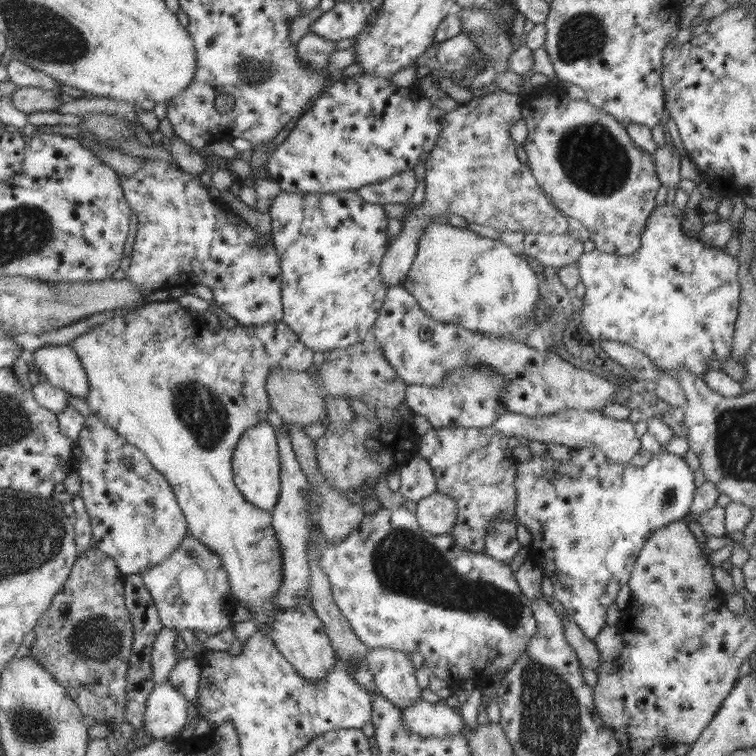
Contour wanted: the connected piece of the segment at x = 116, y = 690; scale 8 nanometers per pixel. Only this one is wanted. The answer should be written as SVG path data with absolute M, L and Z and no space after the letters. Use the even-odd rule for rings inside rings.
M91 546L88 549L79 553L78 558L74 561L68 578L65 580L64 586L53 596L50 606L46 612L42 613L37 620L34 632L36 637L30 646L30 655L32 655L41 667L44 667L55 679L58 684L61 684L67 692L69 697L72 697L84 716L92 716L96 719L96 723L107 722L107 726L115 722L124 722L125 720L125 704L126 704L126 675L128 672L128 657L130 656L133 636L134 625L130 623L129 611L125 607L125 598L123 595L125 589L125 575L121 574L120 569L116 566L113 558L104 554L101 550Z

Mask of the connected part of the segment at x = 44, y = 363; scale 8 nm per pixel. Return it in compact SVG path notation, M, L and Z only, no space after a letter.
M46 344L31 356L33 370L44 375L47 382L78 398L88 397L86 372L70 345Z

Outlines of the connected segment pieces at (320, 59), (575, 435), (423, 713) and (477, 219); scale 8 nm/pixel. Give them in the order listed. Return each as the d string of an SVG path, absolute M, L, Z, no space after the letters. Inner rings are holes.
M313 32L302 36L295 46L300 60L313 71L328 71L328 58L334 52L336 40L326 40Z
M568 408L568 410L562 410L562 412L554 414L554 416L538 416L538 418L530 418L530 416L505 411L498 416L496 423L492 427L507 437L527 438L529 441L536 440L546 443L554 442L554 444L564 444L564 446L570 448L596 447L604 452L612 462L626 464L634 458L638 451L642 450L634 425L629 420L621 418L616 420L605 417L599 412Z
M420 699L412 706L401 709L406 728L411 733L428 737L456 736L461 734L465 722L452 707L443 703L430 703Z
M501 88L488 93L483 98L473 98L461 107L447 112L441 122L441 135L424 163L425 197L422 205L410 209L404 221L404 229L388 246L380 263L380 276L388 287L400 285L409 273L416 256L420 235L425 226L434 220L443 221L446 216L455 214L465 218L468 223L491 226L500 232L525 232L561 235L568 232L568 221L554 208L549 198L541 191L536 177L526 164L520 162L516 155L514 141L510 138L510 127L521 119L521 98L518 94L506 92Z

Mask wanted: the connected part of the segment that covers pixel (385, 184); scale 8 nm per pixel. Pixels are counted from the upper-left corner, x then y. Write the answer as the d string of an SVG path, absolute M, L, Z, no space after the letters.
M406 169L398 174L393 174L386 180L365 184L356 191L365 201L372 204L409 205L416 188L416 180L414 170Z

